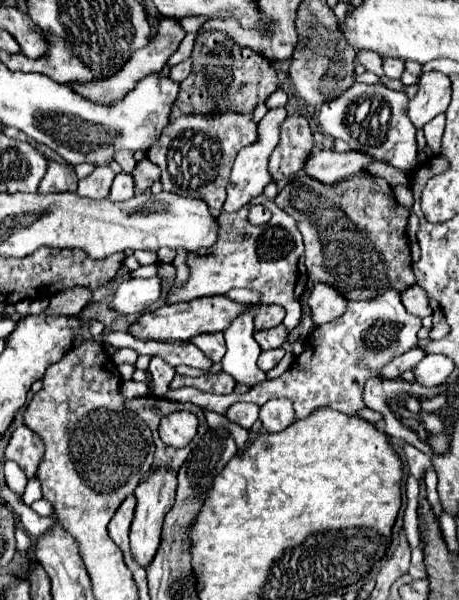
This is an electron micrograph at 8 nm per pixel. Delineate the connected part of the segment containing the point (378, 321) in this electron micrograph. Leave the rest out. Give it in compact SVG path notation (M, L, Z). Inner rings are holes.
M385 292L367 302L349 304L347 312L331 324L323 324L311 332L305 340L305 350L295 358L291 368L275 380L265 380L253 386L247 394L201 394L195 388L169 390L165 398L175 402L195 402L201 408L225 414L235 402L255 402L263 406L273 398L287 398L293 402L295 418L307 418L315 408L329 406L349 416L357 416L365 408L363 388L369 378L379 378L379 372L393 358L417 346L417 332L421 328L421 318L411 316L399 298L399 292Z

